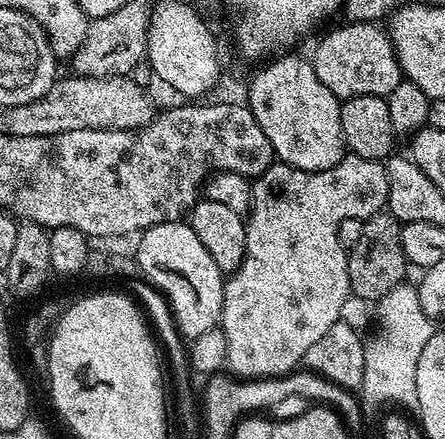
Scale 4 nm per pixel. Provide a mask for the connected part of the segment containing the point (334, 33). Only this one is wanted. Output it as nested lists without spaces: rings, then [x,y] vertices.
[[[341,23],[318,43],[311,60],[315,75],[338,99],[361,95],[388,99],[403,79],[396,49],[388,32],[377,23]]]

